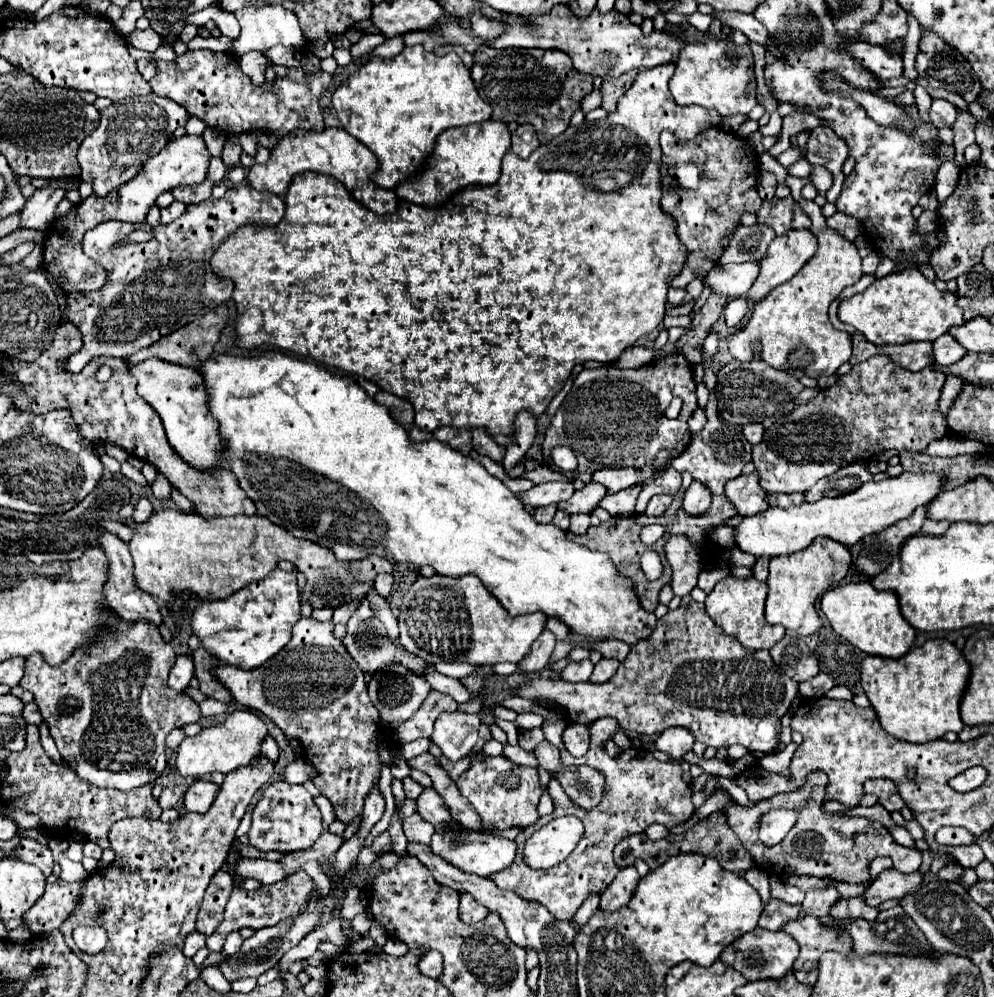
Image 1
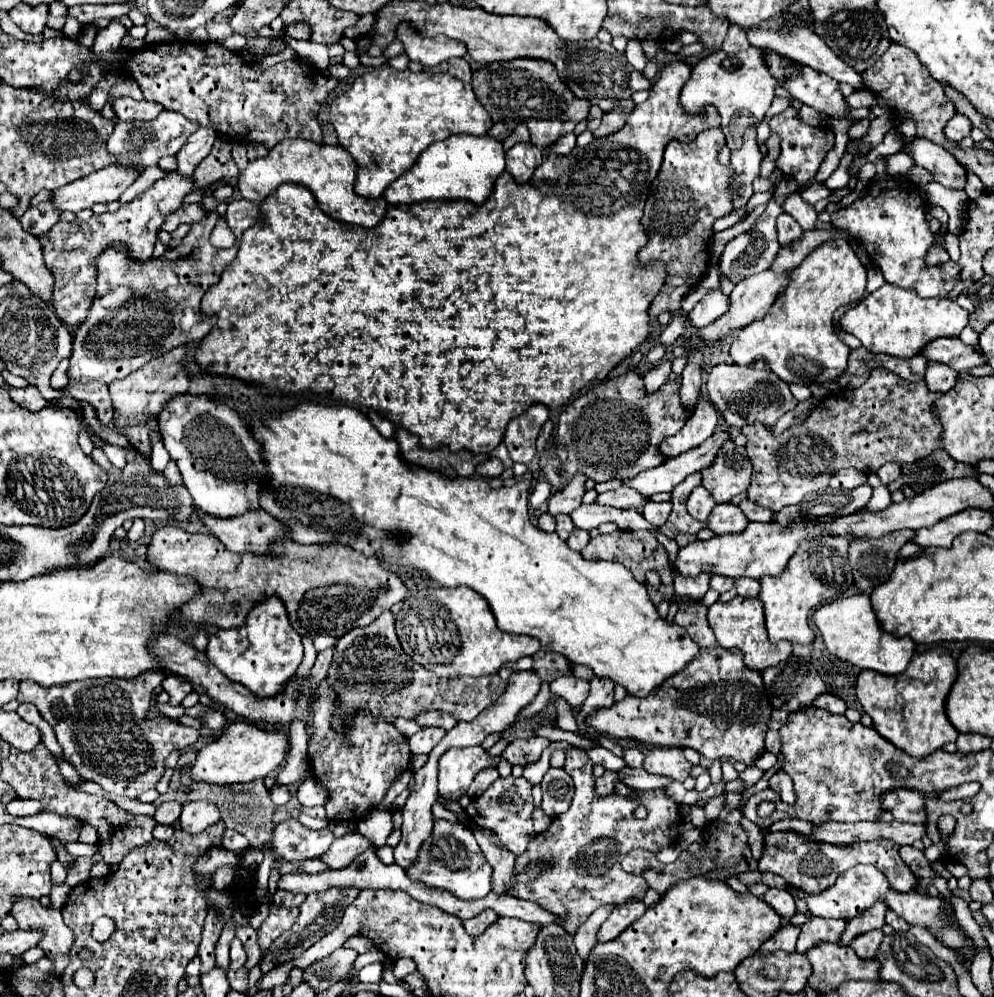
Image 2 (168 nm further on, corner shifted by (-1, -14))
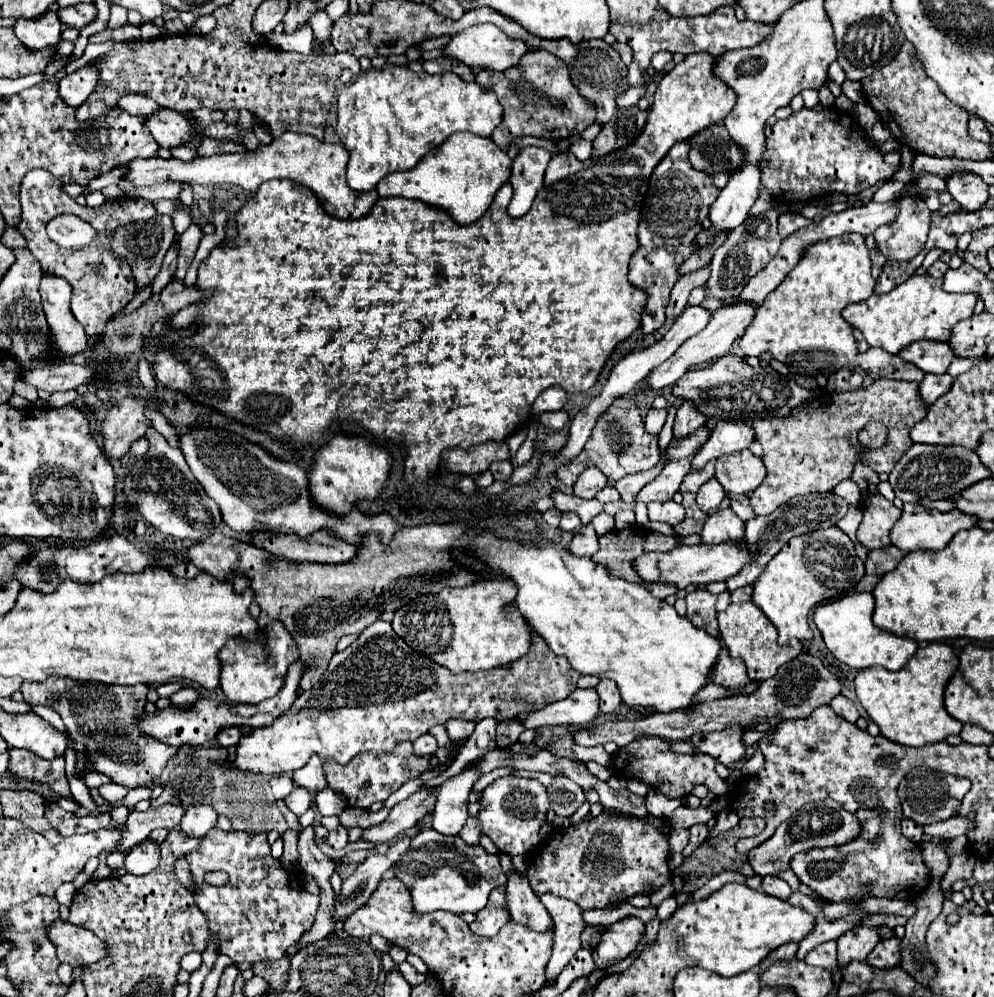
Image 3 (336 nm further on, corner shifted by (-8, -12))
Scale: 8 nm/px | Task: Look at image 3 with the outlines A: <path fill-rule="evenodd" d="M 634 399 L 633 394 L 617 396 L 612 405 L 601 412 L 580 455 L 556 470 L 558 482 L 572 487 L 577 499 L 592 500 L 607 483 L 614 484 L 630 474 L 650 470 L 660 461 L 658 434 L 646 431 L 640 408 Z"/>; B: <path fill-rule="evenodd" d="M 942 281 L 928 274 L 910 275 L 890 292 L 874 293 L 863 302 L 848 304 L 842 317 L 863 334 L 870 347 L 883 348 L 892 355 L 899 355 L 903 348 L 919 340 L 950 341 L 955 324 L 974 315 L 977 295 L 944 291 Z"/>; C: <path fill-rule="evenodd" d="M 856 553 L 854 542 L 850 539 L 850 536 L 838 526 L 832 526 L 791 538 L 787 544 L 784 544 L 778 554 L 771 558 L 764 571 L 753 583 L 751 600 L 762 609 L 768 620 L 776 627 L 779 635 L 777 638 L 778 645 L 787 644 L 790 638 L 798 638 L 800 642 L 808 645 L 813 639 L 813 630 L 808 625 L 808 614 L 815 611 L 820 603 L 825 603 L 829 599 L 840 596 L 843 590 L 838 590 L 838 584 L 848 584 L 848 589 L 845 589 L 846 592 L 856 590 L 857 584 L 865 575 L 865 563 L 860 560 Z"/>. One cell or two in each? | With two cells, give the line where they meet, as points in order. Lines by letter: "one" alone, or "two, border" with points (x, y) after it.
A: two, border (608, 482), (605, 475), (597, 467), (589, 466), (576, 478), (571, 486)
B: one
C: one

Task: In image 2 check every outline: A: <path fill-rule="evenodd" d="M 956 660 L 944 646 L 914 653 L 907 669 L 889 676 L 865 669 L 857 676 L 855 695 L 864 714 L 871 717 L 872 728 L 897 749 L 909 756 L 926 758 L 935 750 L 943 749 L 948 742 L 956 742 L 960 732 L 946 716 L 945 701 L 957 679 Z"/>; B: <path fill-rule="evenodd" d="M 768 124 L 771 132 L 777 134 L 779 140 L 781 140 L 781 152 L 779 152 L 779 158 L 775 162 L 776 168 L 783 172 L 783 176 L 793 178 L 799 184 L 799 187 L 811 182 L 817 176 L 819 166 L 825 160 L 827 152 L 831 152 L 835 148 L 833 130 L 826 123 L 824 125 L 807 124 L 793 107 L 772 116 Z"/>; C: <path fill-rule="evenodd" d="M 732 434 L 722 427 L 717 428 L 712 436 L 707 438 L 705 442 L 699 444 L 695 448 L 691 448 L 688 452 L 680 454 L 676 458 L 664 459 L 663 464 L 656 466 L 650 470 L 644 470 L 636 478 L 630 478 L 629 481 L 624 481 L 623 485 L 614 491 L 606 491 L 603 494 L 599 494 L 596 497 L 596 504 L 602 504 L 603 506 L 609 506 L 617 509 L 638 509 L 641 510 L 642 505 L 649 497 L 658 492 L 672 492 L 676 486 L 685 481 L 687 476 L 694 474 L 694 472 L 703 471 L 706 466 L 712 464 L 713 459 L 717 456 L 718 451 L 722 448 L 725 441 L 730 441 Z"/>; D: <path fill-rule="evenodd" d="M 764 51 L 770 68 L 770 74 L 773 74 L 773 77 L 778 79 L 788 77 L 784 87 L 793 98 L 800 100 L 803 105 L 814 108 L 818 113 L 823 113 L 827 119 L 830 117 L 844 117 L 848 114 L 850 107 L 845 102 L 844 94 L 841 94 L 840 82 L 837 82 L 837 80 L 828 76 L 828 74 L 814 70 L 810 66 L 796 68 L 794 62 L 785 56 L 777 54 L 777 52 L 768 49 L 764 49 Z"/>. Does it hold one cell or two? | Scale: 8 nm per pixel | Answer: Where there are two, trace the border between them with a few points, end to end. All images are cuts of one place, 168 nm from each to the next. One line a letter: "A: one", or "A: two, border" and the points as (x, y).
A: one
B: one
C: two, border (623, 483), (638, 489), (648, 498)
D: one

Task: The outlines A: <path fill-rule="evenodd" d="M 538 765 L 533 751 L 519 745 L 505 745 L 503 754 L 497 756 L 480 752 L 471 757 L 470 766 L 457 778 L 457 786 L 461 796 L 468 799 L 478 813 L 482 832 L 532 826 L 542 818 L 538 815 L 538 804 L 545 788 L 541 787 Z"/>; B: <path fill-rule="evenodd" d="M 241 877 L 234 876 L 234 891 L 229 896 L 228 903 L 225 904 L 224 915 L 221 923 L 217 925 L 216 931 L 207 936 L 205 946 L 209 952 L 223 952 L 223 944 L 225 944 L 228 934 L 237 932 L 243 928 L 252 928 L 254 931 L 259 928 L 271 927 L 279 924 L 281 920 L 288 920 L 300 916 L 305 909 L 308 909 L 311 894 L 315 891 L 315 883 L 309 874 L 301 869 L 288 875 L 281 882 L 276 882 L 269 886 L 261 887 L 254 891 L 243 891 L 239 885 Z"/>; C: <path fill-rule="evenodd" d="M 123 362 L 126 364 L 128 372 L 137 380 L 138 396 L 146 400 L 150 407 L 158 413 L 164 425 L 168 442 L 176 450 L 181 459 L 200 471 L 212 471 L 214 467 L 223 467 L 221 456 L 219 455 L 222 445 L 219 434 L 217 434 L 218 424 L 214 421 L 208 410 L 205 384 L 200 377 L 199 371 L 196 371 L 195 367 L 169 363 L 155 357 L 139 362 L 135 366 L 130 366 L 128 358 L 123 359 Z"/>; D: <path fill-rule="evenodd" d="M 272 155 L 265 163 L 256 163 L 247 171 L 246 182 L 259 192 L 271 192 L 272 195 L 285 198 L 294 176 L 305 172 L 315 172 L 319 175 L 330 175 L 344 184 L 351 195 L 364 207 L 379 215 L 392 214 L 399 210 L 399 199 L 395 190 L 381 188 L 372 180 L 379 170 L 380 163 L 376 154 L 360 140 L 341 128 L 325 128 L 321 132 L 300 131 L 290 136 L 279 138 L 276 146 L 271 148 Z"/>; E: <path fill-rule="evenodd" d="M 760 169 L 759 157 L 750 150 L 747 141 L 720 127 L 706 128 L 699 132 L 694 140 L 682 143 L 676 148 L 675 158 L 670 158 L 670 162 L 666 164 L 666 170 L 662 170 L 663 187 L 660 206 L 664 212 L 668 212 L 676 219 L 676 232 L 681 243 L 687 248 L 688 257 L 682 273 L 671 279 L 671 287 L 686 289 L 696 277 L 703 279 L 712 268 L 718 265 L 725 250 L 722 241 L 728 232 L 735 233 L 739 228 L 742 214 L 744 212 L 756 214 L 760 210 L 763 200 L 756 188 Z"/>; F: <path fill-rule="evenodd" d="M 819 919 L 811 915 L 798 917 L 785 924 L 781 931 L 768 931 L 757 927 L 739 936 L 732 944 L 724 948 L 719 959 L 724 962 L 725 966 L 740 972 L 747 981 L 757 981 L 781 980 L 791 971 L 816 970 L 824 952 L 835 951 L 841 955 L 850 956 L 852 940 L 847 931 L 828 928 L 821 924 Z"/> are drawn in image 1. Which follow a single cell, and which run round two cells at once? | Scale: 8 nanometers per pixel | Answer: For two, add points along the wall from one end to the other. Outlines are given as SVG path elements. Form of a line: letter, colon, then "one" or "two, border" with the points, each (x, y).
A: two, border (502, 754), (518, 764), (529, 765), (535, 768)
B: one
C: one
D: one
E: one
F: two, border (782, 930), (795, 941), (798, 947), (798, 955), (792, 964), (793, 970)

